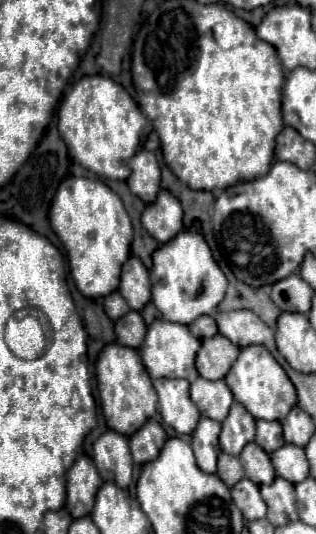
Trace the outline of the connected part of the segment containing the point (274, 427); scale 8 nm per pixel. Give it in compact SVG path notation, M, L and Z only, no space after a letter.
M257 420L257 436L255 442L265 448L265 452L275 452L281 448L281 444L287 444L283 440L283 428L279 422L267 422L267 420Z

